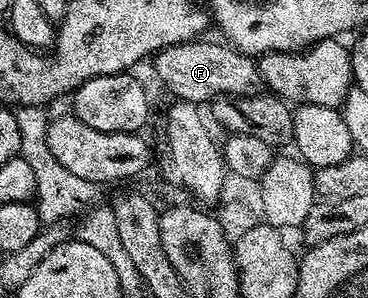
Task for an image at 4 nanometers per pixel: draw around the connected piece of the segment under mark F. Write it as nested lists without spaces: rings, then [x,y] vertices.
[[[195,40],[165,46],[153,55],[154,70],[158,78],[171,90],[175,99],[195,104],[206,104],[215,98],[252,96],[263,89],[257,61],[249,54],[242,54],[225,41],[206,42]]]

